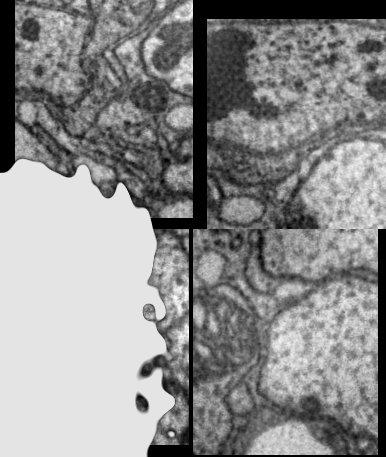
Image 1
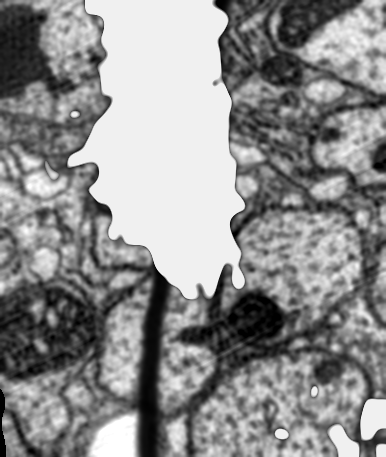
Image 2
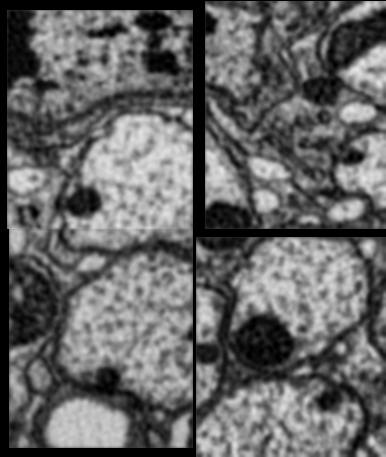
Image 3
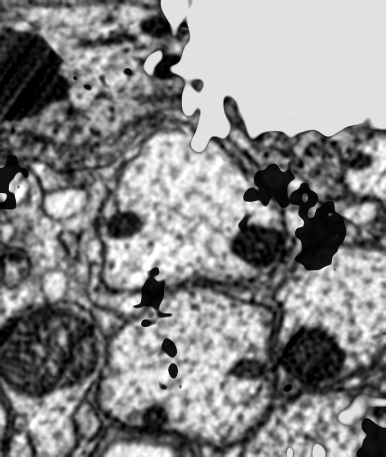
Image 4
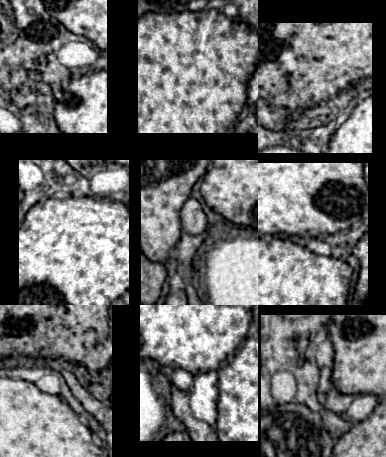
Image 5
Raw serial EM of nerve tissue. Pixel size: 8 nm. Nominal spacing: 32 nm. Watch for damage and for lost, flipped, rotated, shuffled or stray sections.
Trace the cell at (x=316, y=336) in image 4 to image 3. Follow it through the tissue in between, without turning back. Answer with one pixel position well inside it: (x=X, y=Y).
(x=299, y=293)

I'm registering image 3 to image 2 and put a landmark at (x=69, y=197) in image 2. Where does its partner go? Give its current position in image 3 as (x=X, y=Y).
(x=43, y=196)

